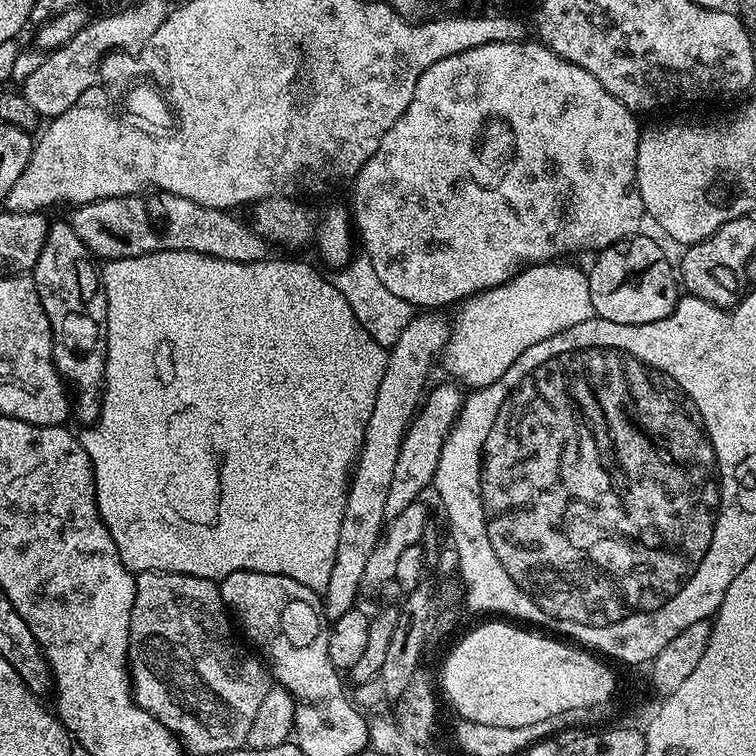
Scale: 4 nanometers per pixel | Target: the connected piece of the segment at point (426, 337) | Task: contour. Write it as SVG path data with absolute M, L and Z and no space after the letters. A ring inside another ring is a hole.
M420 314L411 319L388 353L388 365L374 398L364 443L360 445L358 459L350 476L342 530L338 530L338 554L334 556L334 570L322 593L322 612L329 621L342 618L342 614L357 607L356 599L362 596L362 574L366 574L366 562L370 562L370 554L376 552L376 543L382 539L385 531L386 494L394 478L394 462L398 462L398 450L404 441L404 434L425 395L424 383L428 380L428 371L435 360L437 363L438 353L448 340L449 325L444 325L436 316L439 315Z

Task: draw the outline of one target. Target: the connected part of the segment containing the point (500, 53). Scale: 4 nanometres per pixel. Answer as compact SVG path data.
M514 40L474 46L474 50L459 52L434 62L434 66L427 68L418 78L414 98L410 98L410 106L406 106L402 118L398 118L398 122L386 130L378 150L374 150L372 157L360 167L360 173L356 175L354 224L359 239L360 236L364 239L363 251L386 288L417 309L440 310L436 308L443 304L452 304L455 300L463 302L477 292L497 288L500 284L508 283L521 266L552 262L567 257L564 256L567 252L609 248L627 236L637 235L641 231L640 223L646 220L644 202L636 180L638 146L642 135L642 124L636 121L639 120L637 113L626 107L581 64L563 60L546 44L528 43Z

